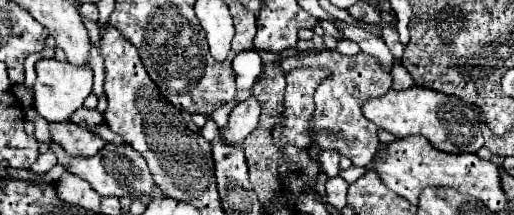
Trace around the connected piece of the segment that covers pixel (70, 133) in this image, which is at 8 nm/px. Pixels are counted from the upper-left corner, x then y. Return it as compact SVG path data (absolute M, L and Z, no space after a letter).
M50 123L50 133L52 141L62 145L64 151L74 157L96 155L106 145L104 139L74 123Z

